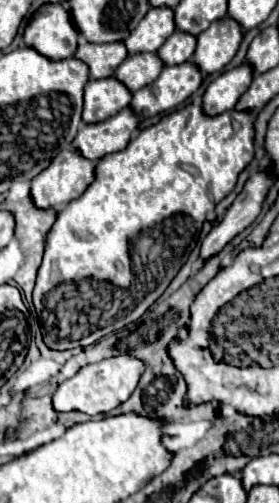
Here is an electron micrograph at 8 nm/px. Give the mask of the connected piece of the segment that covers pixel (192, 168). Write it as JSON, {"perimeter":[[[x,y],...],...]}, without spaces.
{"perimeter":[[[186,104],[184,108],[166,114],[158,124],[140,130],[130,140],[126,150],[100,158],[96,164],[94,182],[80,198],[62,206],[50,234],[46,236],[46,252],[32,293],[35,309],[42,308],[44,295],[62,282],[96,278],[108,280],[120,288],[128,288],[132,284],[128,240],[138,236],[142,228],[154,226],[164,218],[182,212],[182,216],[190,216],[200,230],[200,226],[206,222],[206,214],[232,192],[238,174],[254,158],[254,120],[252,110],[226,110],[222,114],[208,116],[202,104]]]}

